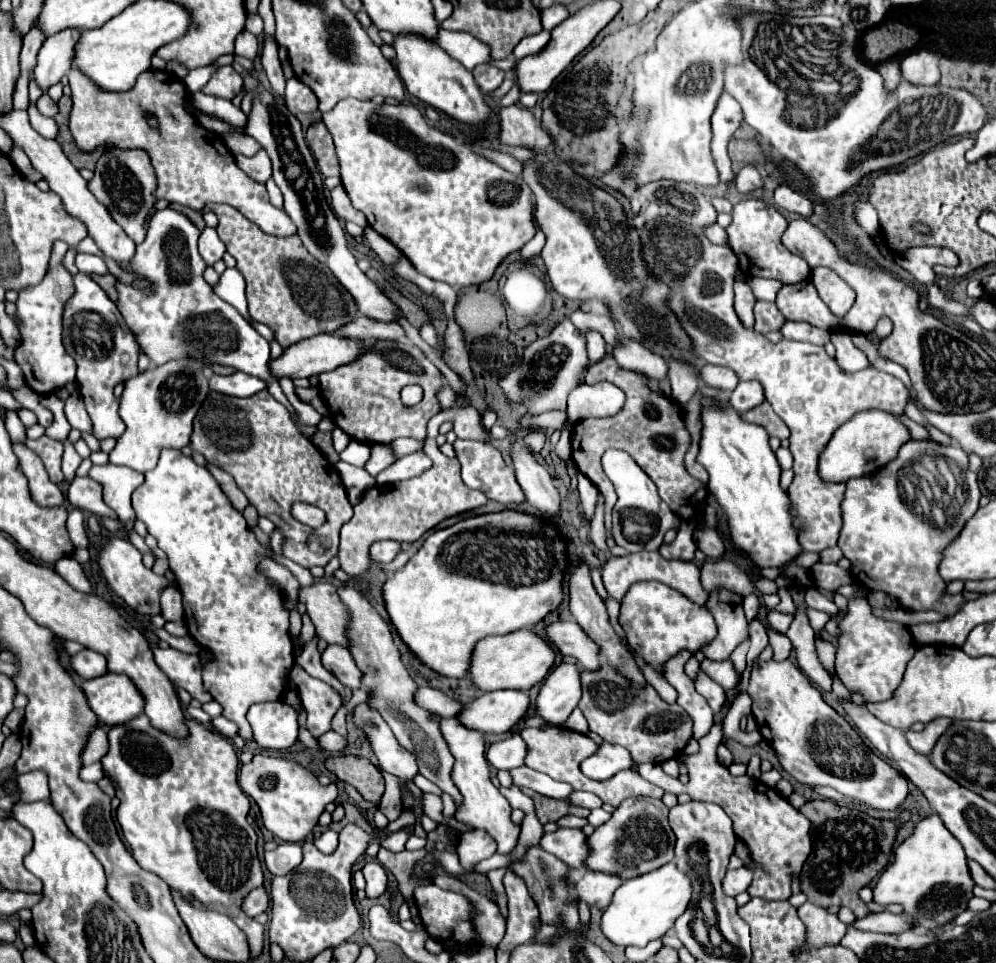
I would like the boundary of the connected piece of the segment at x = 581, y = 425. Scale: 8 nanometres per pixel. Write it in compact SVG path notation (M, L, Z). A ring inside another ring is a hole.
M604 356L600 362L588 366L586 384L596 382L612 382L626 394L624 408L610 418L588 418L582 422L576 422L572 428L572 460L578 466L578 470L594 482L598 492L604 496L604 525L609 533L612 529L612 506L616 502L616 492L612 484L608 482L600 458L608 448L624 450L628 452L652 480L658 486L658 494L674 514L678 514L682 520L696 520L702 510L696 510L696 504L702 504L708 496L706 484L692 478L684 466L686 450L690 448L690 434L686 430L682 410L680 406L658 392L654 392L648 386L648 380L640 372L630 372L616 366L616 360L612 356Z

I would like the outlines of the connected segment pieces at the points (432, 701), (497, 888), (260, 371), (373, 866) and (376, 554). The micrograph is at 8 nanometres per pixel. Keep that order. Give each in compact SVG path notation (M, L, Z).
M418 688L418 696L416 696L418 704L434 714L440 714L442 718L452 718L460 712L460 704L450 700L446 694L442 694L440 690L432 690L432 688Z
M498 868L487 873L487 879L490 882L496 903L505 919L508 918L507 896L505 893L502 879L507 872L507 868Z
M170 208L158 210L148 222L146 240L136 246L136 254L130 260L130 274L144 276L148 288L136 288L116 280L118 310L126 326L132 330L140 352L146 354L156 366L170 360L178 360L184 366L200 364L200 368L230 366L238 372L266 380L272 394L276 394L276 398L289 410L299 432L311 439L317 427L297 423L295 410L284 396L278 380L274 380L270 370L266 370L270 360L270 344L238 314L234 306L218 298L212 286L206 284L202 274L208 264L198 254L198 236L200 230L184 214Z
M370 860L362 868L362 874L366 878L366 896L380 898L386 892L386 870L376 860Z
M380 540L380 542L374 542L370 546L370 556L376 562L390 562L398 554L398 550L400 550L398 542L394 542L394 540Z

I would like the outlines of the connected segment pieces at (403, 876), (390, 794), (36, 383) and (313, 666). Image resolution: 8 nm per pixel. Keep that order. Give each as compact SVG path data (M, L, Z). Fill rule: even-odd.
M382 846L379 848L376 857L386 870L390 870L390 872L396 876L398 888L402 890L404 898L412 896L412 888L414 888L414 886L428 882L426 878L422 878L422 880L414 880L414 878L412 878L412 874L414 874L412 868L414 868L414 864L416 864L418 860L424 858L424 854L426 854L426 850L418 850L418 852L406 852L406 850L404 850L404 852L394 854L394 852L388 852L388 850L382 848Z
M382 772L384 780L386 780L386 790L382 794L382 800L380 800L380 810L384 812L384 816L389 820L396 820L400 816L400 809L404 809L401 803L401 791L398 788L400 780L396 776L390 776L388 772Z
M58 242L54 244L54 252L50 258L50 272L44 276L44 280L34 286L26 288L26 292L18 294L18 316L22 318L22 340L16 348L16 364L24 372L26 384L38 392L38 394L52 394L66 384L76 380L76 364L74 358L70 358L62 344L62 306L74 292L72 276L62 268L62 256L66 254L68 244Z
M318 638L306 644L306 648L302 650L302 654L300 654L300 656L296 656L296 664L298 664L298 666L302 666L310 676L314 676L314 678L318 678L318 680L322 680L322 682L330 684L336 692L340 692L340 694L342 694L342 692L344 692L344 686L336 680L336 676L334 676L334 674L330 674L330 672L322 666L320 654L318 654L318 650L316 650L316 642L318 642Z

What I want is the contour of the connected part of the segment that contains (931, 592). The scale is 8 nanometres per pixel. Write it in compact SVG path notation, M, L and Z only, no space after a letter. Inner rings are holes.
M908 440L898 450L898 456L880 468L872 476L852 478L846 482L846 494L842 502L842 532L838 538L838 546L842 548L844 556L852 562L852 576L856 582L866 584L870 590L882 590L892 594L902 608L906 610L938 610L946 616L958 610L964 602L960 594L956 596L942 596L946 584L938 576L938 560L940 550L958 536L960 528L974 516L978 510L980 490L976 482L976 474L966 470L966 484L968 484L968 500L964 502L962 514L956 516L954 524L946 528L934 528L928 516L916 514L910 508L904 508L904 502L898 494L898 470L906 464L916 462L924 452L938 452L950 456L958 466L968 464L968 454L958 446L942 446L934 440Z

